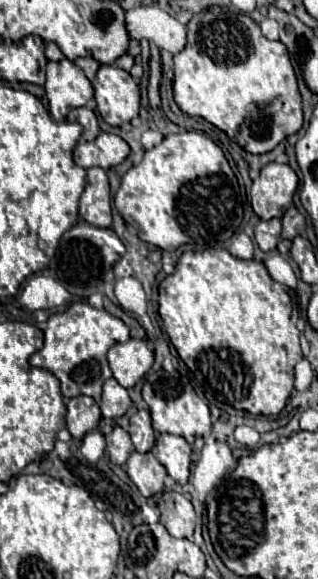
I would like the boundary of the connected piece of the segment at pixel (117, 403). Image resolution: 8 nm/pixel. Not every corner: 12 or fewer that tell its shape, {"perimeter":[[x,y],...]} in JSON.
{"perimeter":[[105,381],[99,403],[105,419],[121,417],[131,407],[125,387]]}

